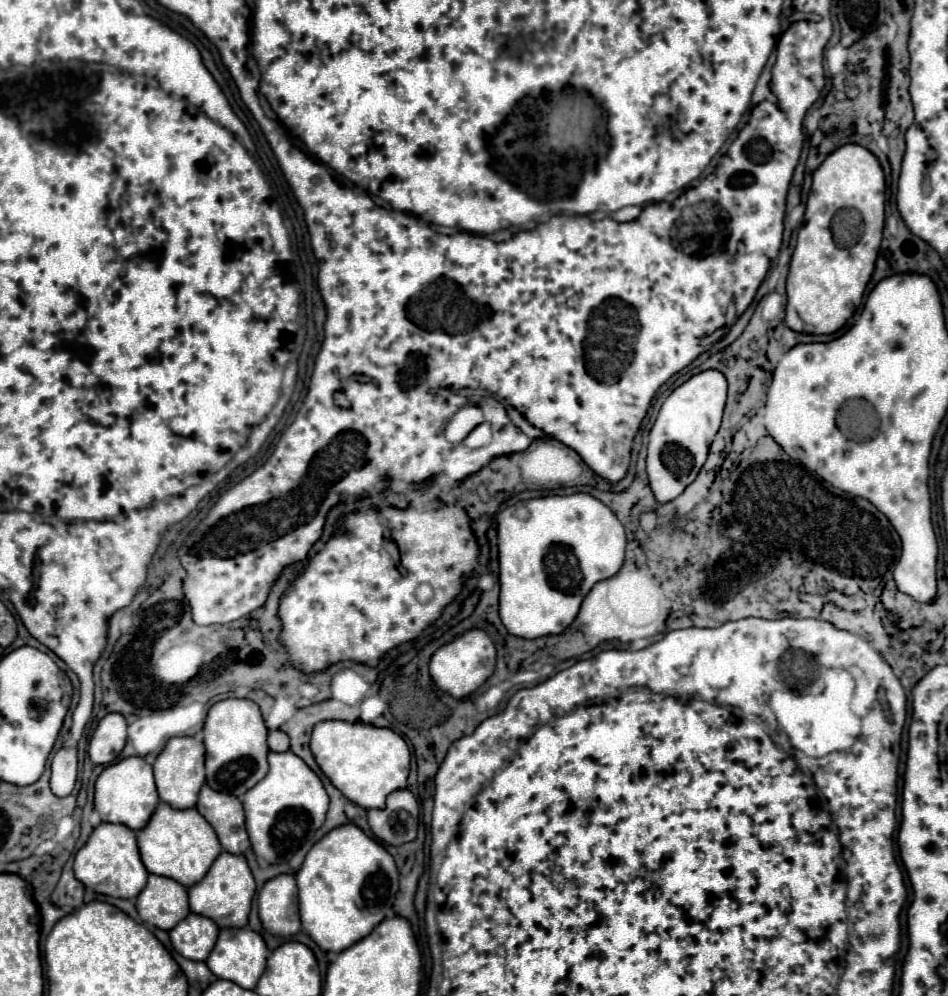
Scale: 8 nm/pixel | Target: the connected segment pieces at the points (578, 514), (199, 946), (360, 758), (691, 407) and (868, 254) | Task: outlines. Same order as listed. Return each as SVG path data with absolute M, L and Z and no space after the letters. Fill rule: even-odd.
M571 494L571 496L547 496L547 498L533 498L533 500L527 500L523 506L521 502L515 504L515 506L509 506L505 508L501 514L499 514L499 530L497 530L497 540L499 540L499 584L501 584L501 596L499 596L499 614L501 614L501 620L503 620L503 626L513 634L513 636L519 636L519 638L541 638L541 636L549 636L549 634L561 634L579 614L579 608L581 608L581 602L583 598L589 594L589 590L601 582L601 580L607 580L611 576L615 576L623 564L623 558L625 558L625 530L623 530L623 524L617 520L617 516L603 504L599 502L597 498L589 496L589 494Z
M193 912L169 932L171 944L181 956L187 956L187 960L203 960L203 962L207 960L211 948L215 946L217 934L219 928L213 920Z
M327 720L315 726L311 736L311 752L321 772L347 796L365 810L383 808L391 792L407 788L411 752L405 740L389 728L375 728L363 722L347 724L343 720Z
M705 370L689 378L665 398L649 432L647 444L647 476L657 502L665 504L675 500L697 478L707 460L709 446L721 426L725 398L727 380L719 370Z
M847 144L841 146L839 150L831 152L825 162L815 170L813 174L813 186L809 192L807 200L807 210L805 210L805 222L803 228L799 230L797 246L791 258L791 268L787 276L787 314L785 314L785 324L795 330L795 332L805 332L805 334L833 334L839 328L847 324L847 320L855 314L855 310L861 306L867 282L871 280L875 260L879 254L881 246L881 230L883 230L883 206L885 206L885 178L883 170L877 162L877 158L863 146L857 144ZM841 208L855 208L861 216L861 242L851 246L851 248L841 248L837 242L833 242L833 230L831 222L837 210Z

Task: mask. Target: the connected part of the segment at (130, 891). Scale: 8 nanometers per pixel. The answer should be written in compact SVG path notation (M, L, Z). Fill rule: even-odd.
M99 824L89 836L87 844L77 852L73 870L75 878L87 888L113 898L137 898L149 876L139 858L135 832L121 824Z

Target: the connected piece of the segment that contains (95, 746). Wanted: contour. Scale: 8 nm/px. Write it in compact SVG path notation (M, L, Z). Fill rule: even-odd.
M107 714L91 742L89 742L89 758L93 764L111 764L125 748L127 740L127 722L121 714Z

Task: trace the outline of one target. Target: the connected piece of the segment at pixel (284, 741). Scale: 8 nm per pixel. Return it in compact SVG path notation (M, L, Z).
M273 730L273 732L269 732L267 744L269 744L269 750L273 750L273 752L287 752L289 750L289 736L281 730Z

